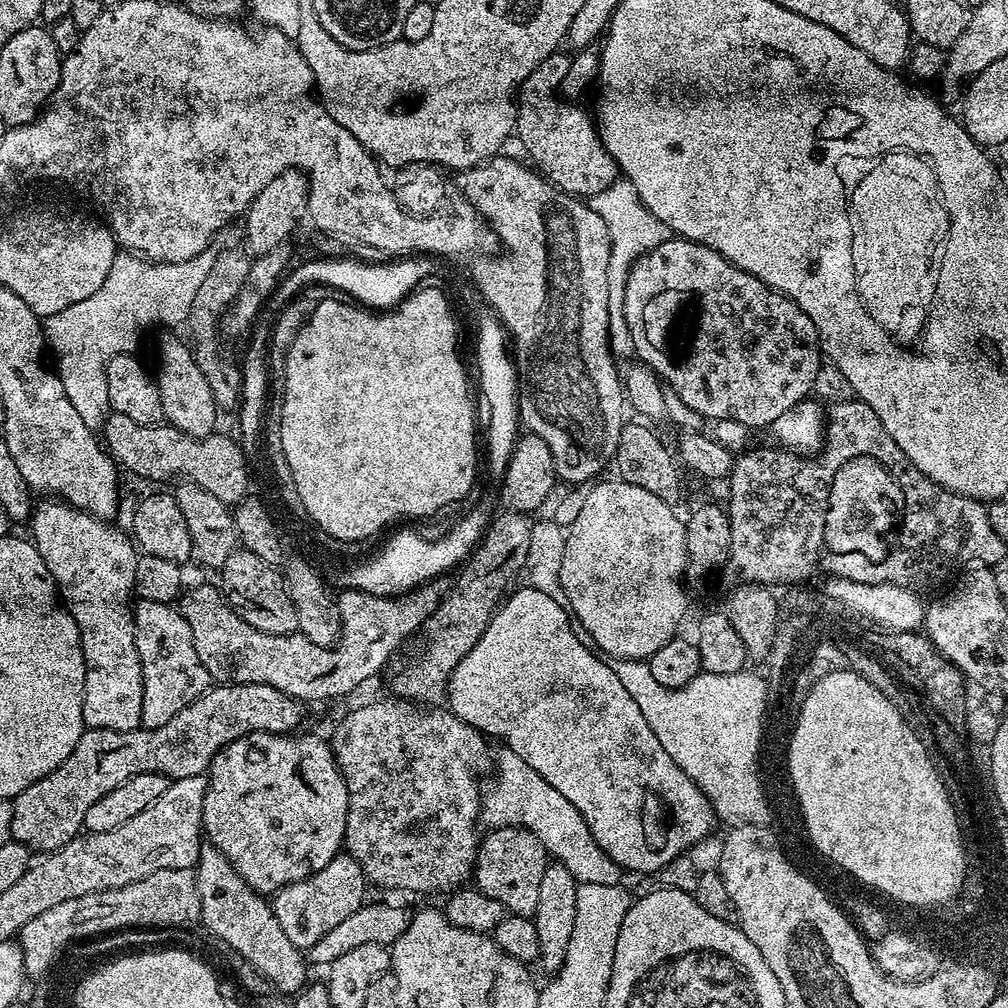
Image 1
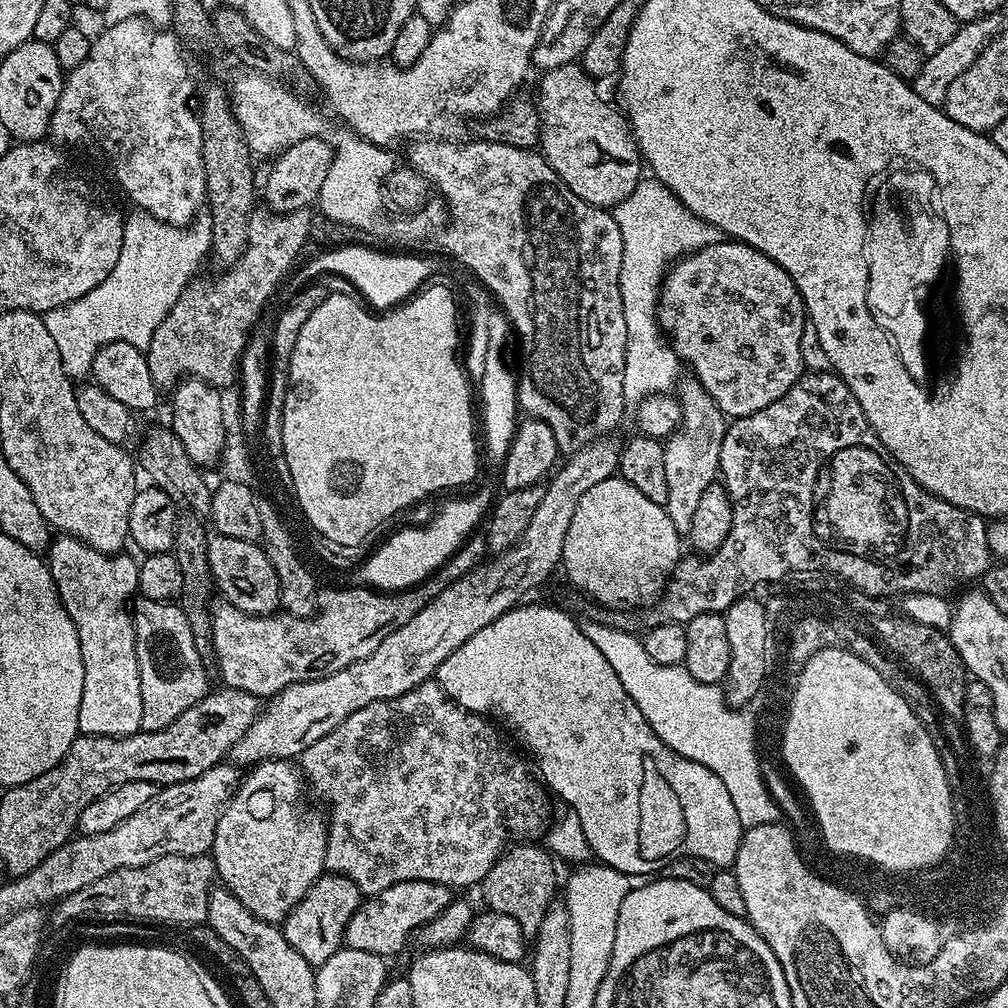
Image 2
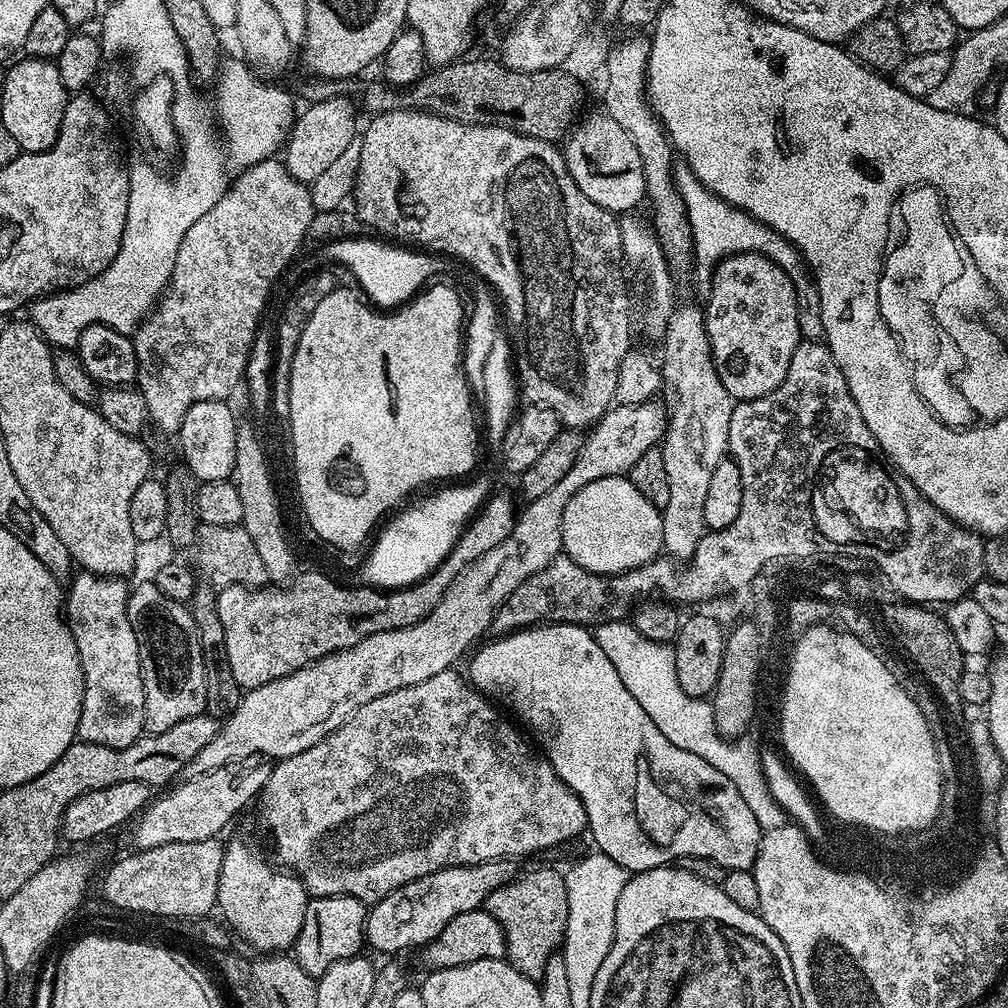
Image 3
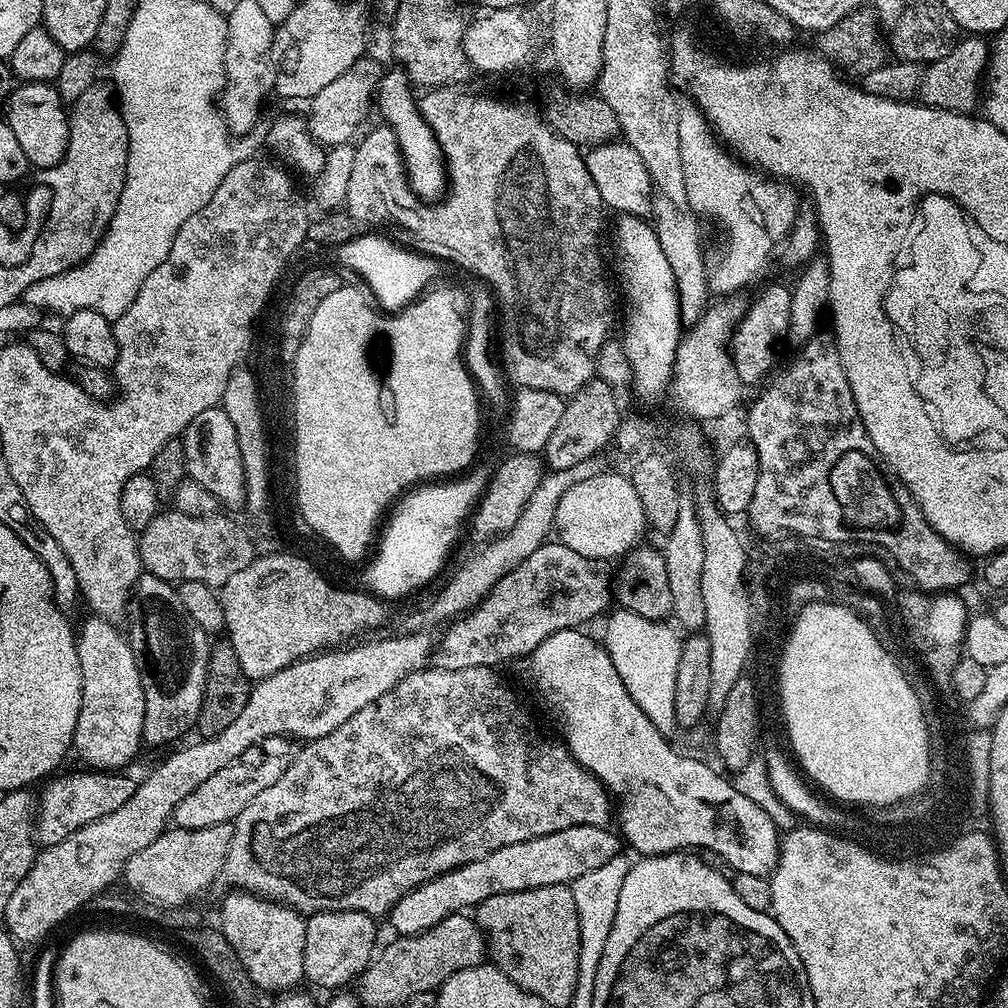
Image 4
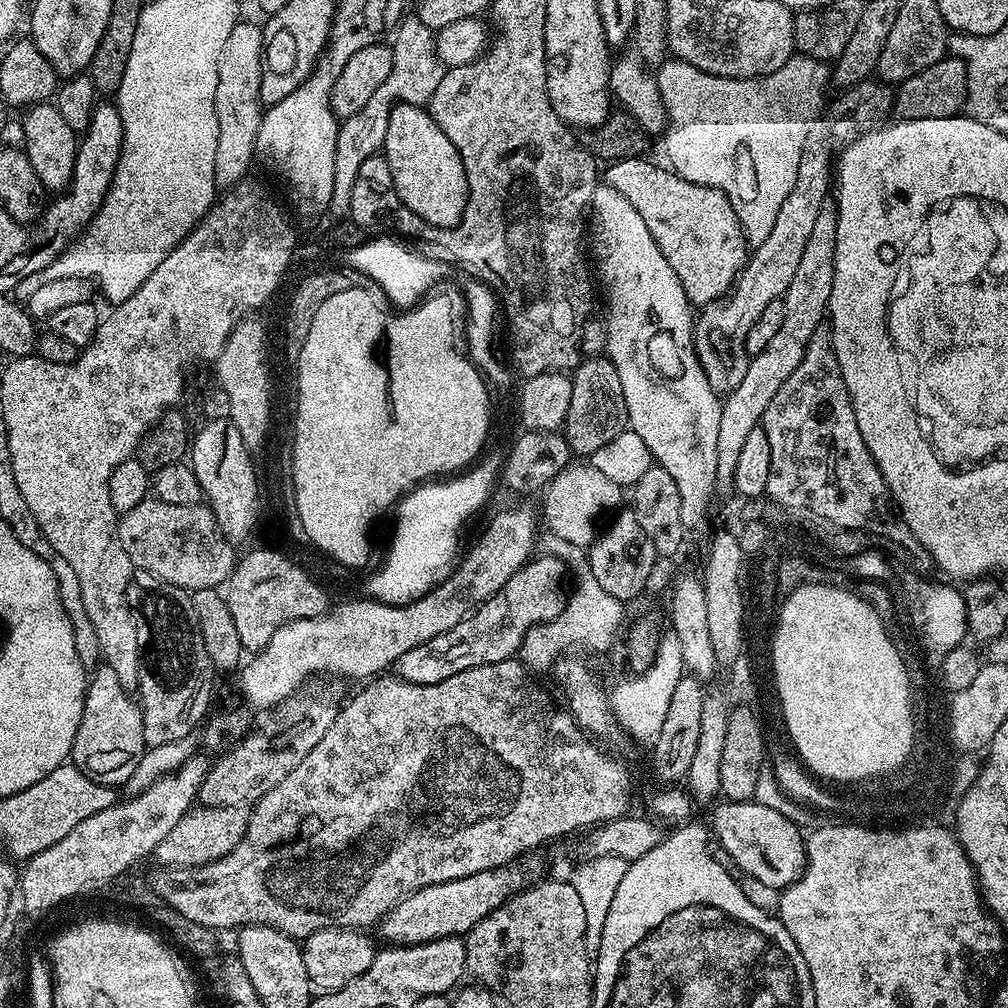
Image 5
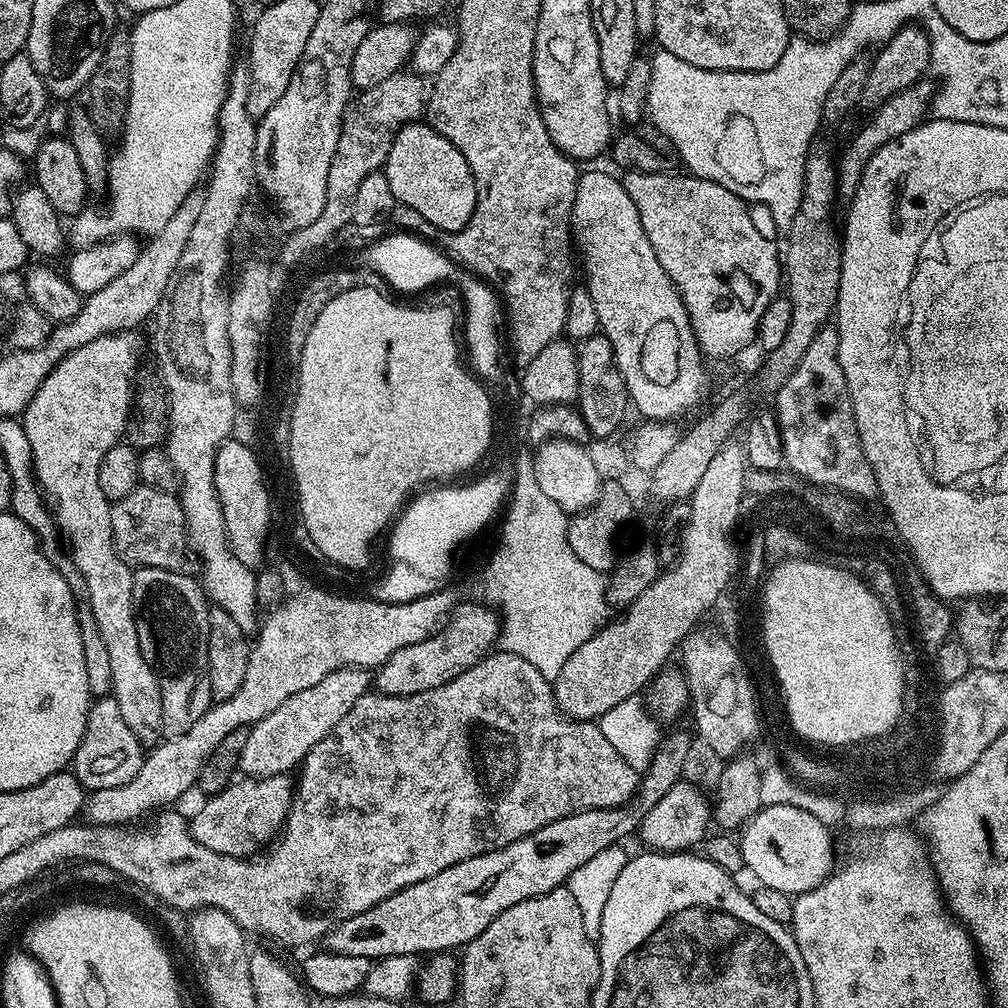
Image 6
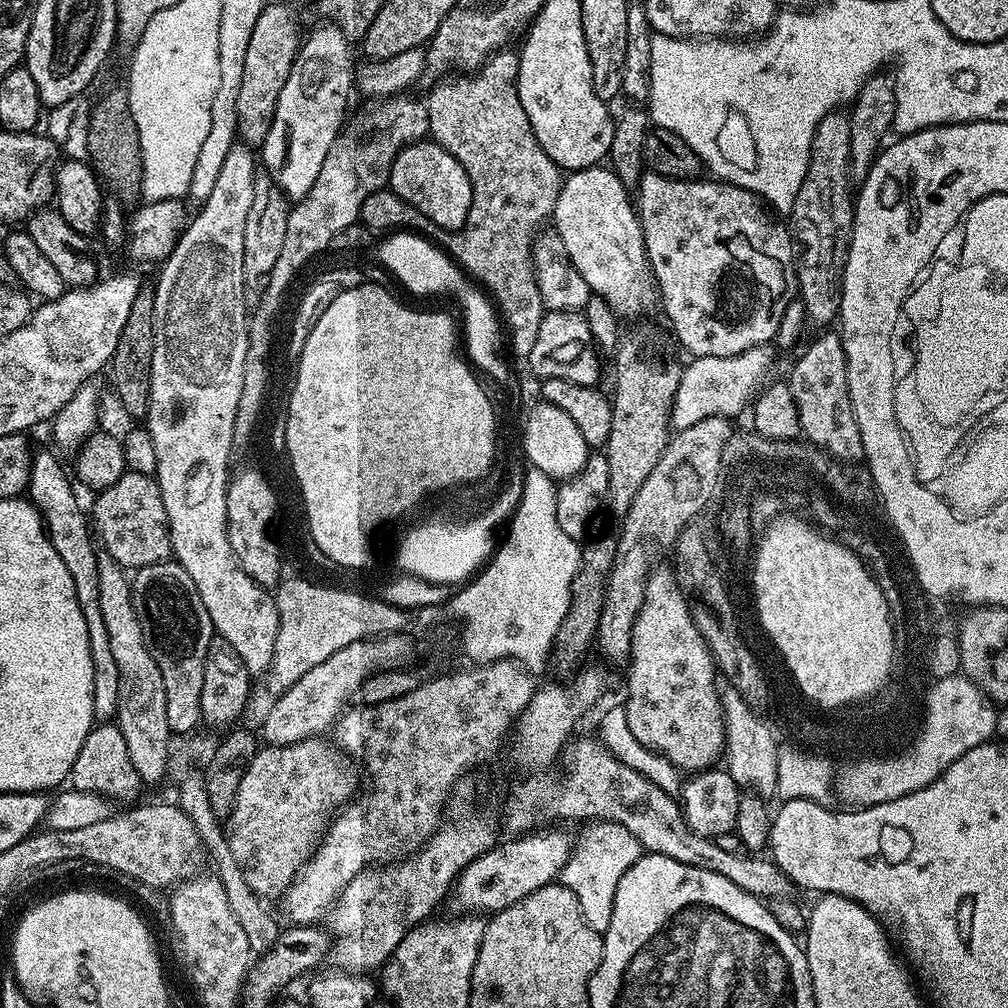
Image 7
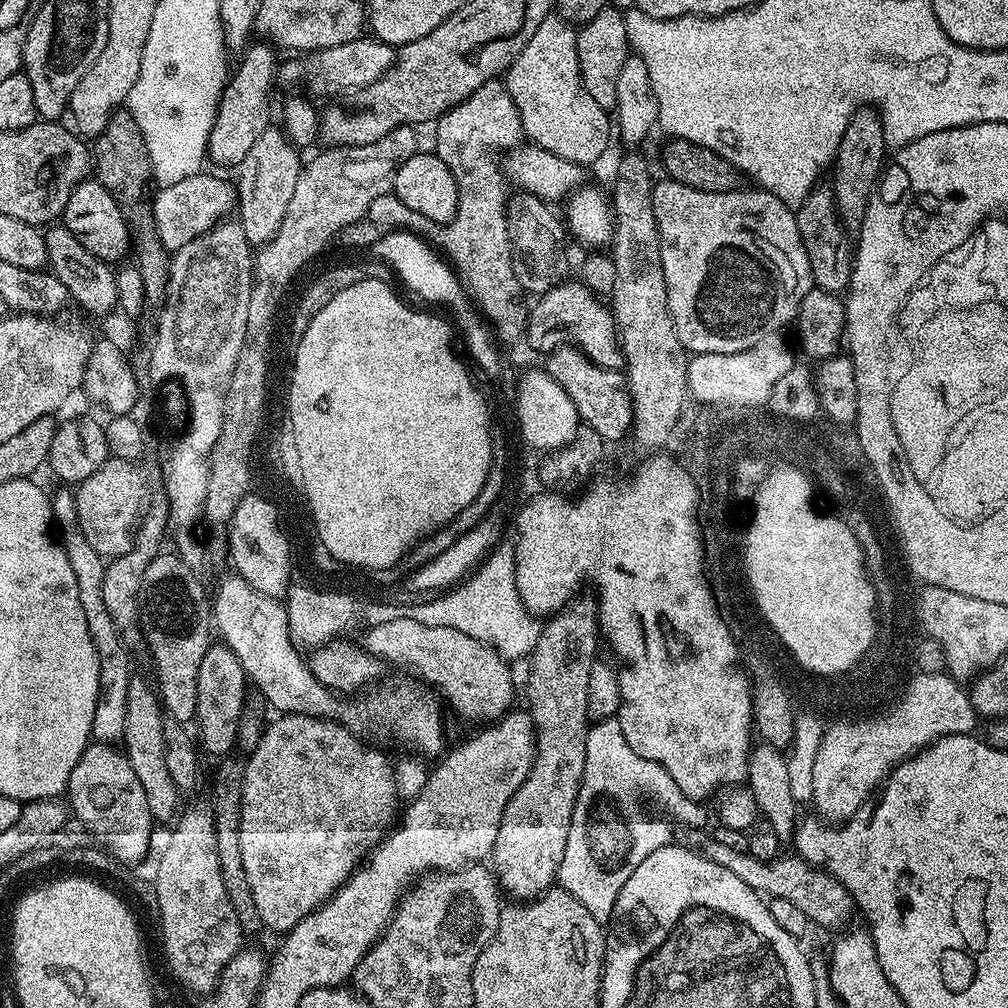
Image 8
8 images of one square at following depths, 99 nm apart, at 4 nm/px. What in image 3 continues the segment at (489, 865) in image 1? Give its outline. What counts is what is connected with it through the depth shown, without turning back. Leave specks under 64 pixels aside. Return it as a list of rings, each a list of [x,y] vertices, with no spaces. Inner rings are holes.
[[[528,868],[513,876],[508,884],[498,886],[484,900],[484,911],[499,922],[506,934],[506,959],[514,965],[519,972],[526,974],[526,978],[539,981],[540,975],[546,970],[546,962],[564,943],[564,931],[566,930],[566,918],[568,907],[566,906],[566,882],[564,872],[556,868]]]

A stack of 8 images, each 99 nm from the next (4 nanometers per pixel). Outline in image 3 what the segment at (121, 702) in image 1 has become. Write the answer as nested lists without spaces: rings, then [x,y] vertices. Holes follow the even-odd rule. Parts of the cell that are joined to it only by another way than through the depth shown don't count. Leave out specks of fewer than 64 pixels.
[[[77,571],[73,575],[66,588],[66,619],[68,629],[74,634],[74,646],[78,646],[78,658],[82,662],[82,674],[84,675],[84,697],[82,698],[82,714],[78,722],[77,737],[98,746],[110,746],[111,748],[125,748],[133,744],[137,738],[145,735],[144,730],[144,683],[142,682],[142,666],[138,658],[138,638],[134,638],[134,626],[130,626],[128,617],[129,585],[123,579],[111,576],[99,576],[96,572]]]

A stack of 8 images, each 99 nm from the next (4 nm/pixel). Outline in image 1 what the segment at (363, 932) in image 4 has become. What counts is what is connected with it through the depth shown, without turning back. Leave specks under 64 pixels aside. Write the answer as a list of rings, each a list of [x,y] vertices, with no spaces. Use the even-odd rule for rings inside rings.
[[[341,854],[304,880],[287,884],[271,897],[270,903],[278,918],[278,926],[282,926],[282,934],[286,934],[296,948],[307,950],[365,903],[364,888],[366,881],[362,866],[358,866],[354,857]]]

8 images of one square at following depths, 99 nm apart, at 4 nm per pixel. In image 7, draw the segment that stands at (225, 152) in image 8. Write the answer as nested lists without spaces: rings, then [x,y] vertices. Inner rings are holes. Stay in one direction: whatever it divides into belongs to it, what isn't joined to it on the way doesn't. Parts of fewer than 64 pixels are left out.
[[[265,3],[262,14],[258,14],[258,23],[254,25],[254,34],[250,37],[242,86],[238,90],[236,130],[239,139],[253,150],[259,149],[266,134],[270,134],[278,94],[282,94],[282,86],[290,74],[290,66],[301,43],[302,31],[300,32],[300,24],[296,21],[295,10],[288,4]]]

